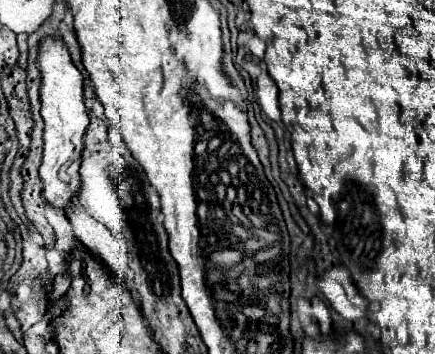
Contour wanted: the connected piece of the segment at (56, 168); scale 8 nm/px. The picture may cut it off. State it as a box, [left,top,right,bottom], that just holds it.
[38,35,88,211]

